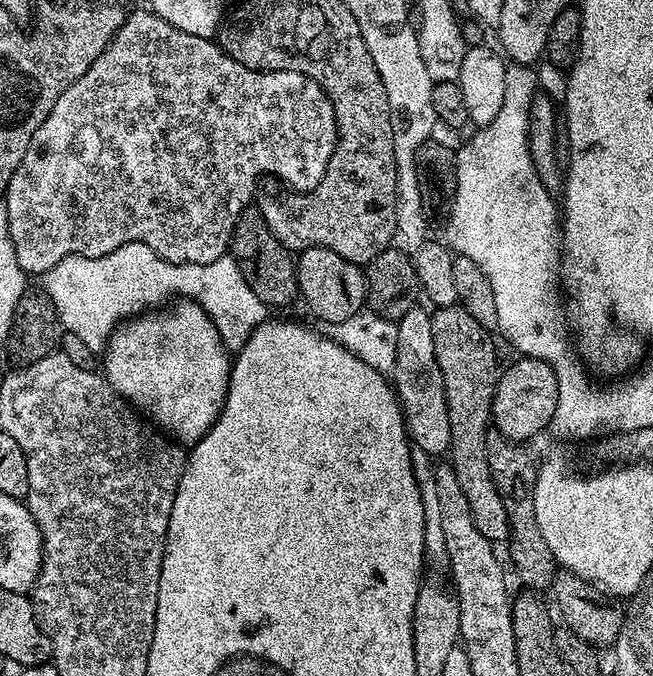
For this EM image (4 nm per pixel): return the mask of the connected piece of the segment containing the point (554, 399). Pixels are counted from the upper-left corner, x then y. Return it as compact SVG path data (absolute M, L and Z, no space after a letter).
M520 356L505 372L503 369L499 373L492 399L492 424L495 431L501 432L507 440L529 442L534 439L543 428L545 431L551 425L554 410L558 410L558 378L546 362L533 356Z

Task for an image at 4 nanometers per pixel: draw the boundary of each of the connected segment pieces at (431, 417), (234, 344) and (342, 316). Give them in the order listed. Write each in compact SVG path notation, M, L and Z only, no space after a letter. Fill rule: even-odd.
M417 306L406 310L399 320L398 326L398 359L394 361L394 370L390 377L396 389L396 396L400 399L400 409L404 412L404 422L408 425L408 435L411 443L419 451L425 452L429 458L437 458L449 451L450 442L450 410L446 406L446 390L442 382L442 370L438 366L438 358L434 358L434 330L430 330L432 317L429 309Z
M143 242L123 244L102 258L90 259L82 255L68 255L59 264L57 271L92 272L93 281L82 281L73 292L68 288L61 290L60 300L58 296L56 304L57 323L64 326L69 320L72 323L69 325L78 326L82 342L86 342L86 346L90 346L92 352L100 354L108 345L108 336L115 330L117 324L153 306L163 305L175 292L180 292L176 294L191 298L202 306L204 313L214 322L224 345L232 350L240 349L248 341L253 330L269 319L269 305L260 300L250 286L246 286L242 270L231 255L226 254L209 264L172 264L168 272L160 276L160 272L156 272L156 264L161 264L163 261L161 256L154 254L154 250L150 250L150 246L146 246ZM148 276L152 276L152 280L148 280ZM103 280L120 280L124 289L107 288ZM160 280L164 280L164 292L152 292L152 303L150 303L148 284L156 288Z
M306 248L295 257L296 287L299 299L321 320L324 326L341 324L346 318L354 318L365 307L368 299L368 278L359 264L334 254L325 248Z

